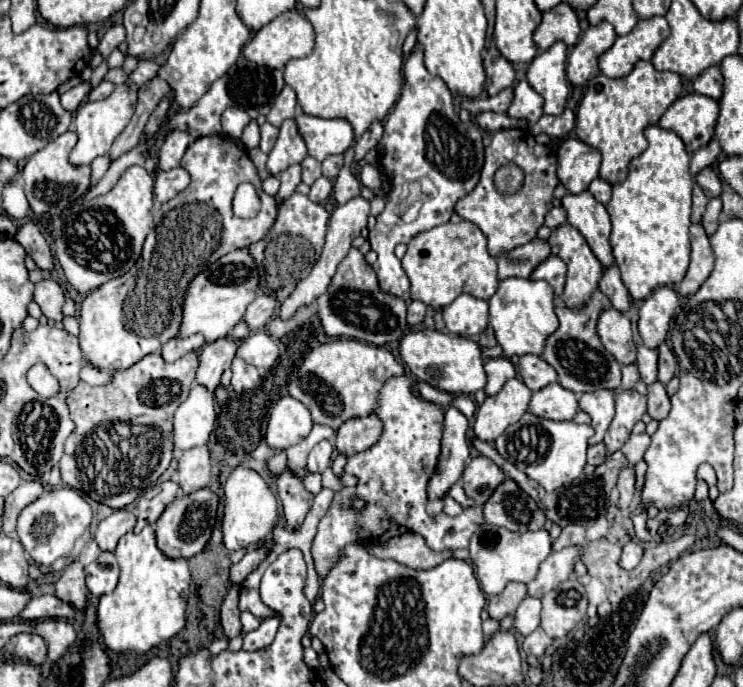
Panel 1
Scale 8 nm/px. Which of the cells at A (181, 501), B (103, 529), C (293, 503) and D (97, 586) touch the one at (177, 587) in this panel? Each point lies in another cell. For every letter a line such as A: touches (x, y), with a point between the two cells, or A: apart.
A: touches (163, 551)
B: touches (119, 539)
C: apart
D: touches (118, 576)

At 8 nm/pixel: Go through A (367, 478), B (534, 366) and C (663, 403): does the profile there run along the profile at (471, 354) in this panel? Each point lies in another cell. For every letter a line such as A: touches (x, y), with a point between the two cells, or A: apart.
A: touches (412, 376)
B: apart
C: apart

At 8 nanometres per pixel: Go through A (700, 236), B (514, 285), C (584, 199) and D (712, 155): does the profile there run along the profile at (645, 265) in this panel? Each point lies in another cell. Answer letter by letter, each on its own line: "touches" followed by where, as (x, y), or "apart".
A: touches (689, 254)
B: apart
C: touches (610, 233)
D: touches (689, 166)

